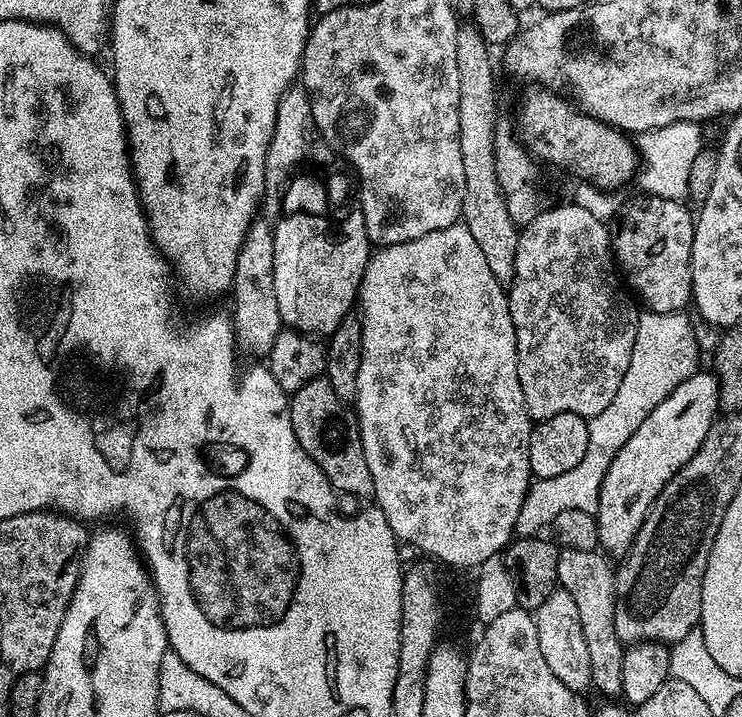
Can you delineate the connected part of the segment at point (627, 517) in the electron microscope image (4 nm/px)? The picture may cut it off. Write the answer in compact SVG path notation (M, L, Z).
M698 370L663 399L642 420L638 430L630 434L622 450L614 454L600 487L598 510L594 513L599 547L609 557L623 558L628 553L650 506L658 494L662 494L666 482L694 458L698 446L702 446L702 438L706 438L716 423L721 411L720 383L711 371L704 371Z

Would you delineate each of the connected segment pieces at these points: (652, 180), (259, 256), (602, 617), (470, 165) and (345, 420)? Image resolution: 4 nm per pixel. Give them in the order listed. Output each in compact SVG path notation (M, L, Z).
M672 123L670 126L655 128L641 133L636 140L640 169L638 181L640 190L647 195L667 200L685 201L690 190L692 168L702 150L701 125L690 123Z
M257 218L246 230L242 246L238 250L238 262L234 266L234 278L230 289L232 329L236 332L236 347L252 358L267 357L274 338L282 330L278 314L278 298L274 298L274 238L273 225L267 219Z
M560 548L558 554L558 574L556 582L559 587L565 588L574 598L578 606L578 622L582 622L582 635L586 638L586 650L592 659L592 683L593 689L604 695L604 698L616 698L622 693L622 658L625 645L618 638L618 630L614 630L614 618L616 617L616 574L609 557L603 551L597 550L570 550Z
M474 26L457 27L458 46L458 130L462 142L462 171L466 173L466 190L462 194L460 220L470 230L474 242L486 257L494 278L499 284L511 285L514 278L514 254L520 237L518 226L506 210L506 202L498 186L498 174L494 162L496 138L496 82L492 78L492 60L488 57L490 46Z
M327 378L306 382L302 390L291 393L290 407L294 434L302 450L306 450L306 454L314 458L316 465L328 474L340 472L343 468L350 467L352 460L356 460L356 472L349 474L348 488L360 496L371 497L372 479L370 470L366 466L366 458L360 451L360 426L356 413L345 401L338 398L338 394L332 388L332 383Z

